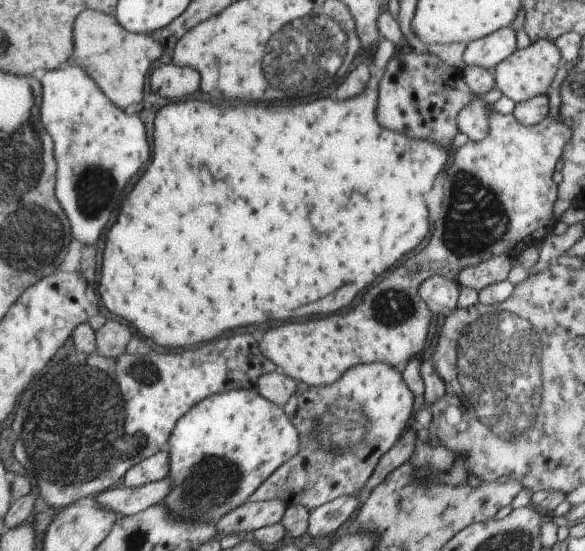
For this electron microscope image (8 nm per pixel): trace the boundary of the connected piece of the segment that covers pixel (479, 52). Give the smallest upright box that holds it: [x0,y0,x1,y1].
[463,26,516,70]

